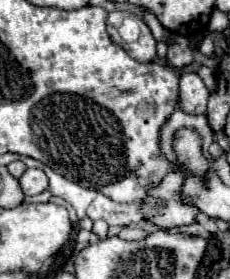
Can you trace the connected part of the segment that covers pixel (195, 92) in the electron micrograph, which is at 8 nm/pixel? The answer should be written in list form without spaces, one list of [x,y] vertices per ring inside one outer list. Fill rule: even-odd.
[[[183,73],[179,83],[181,111],[189,115],[203,115],[207,109],[209,91],[197,73]]]

